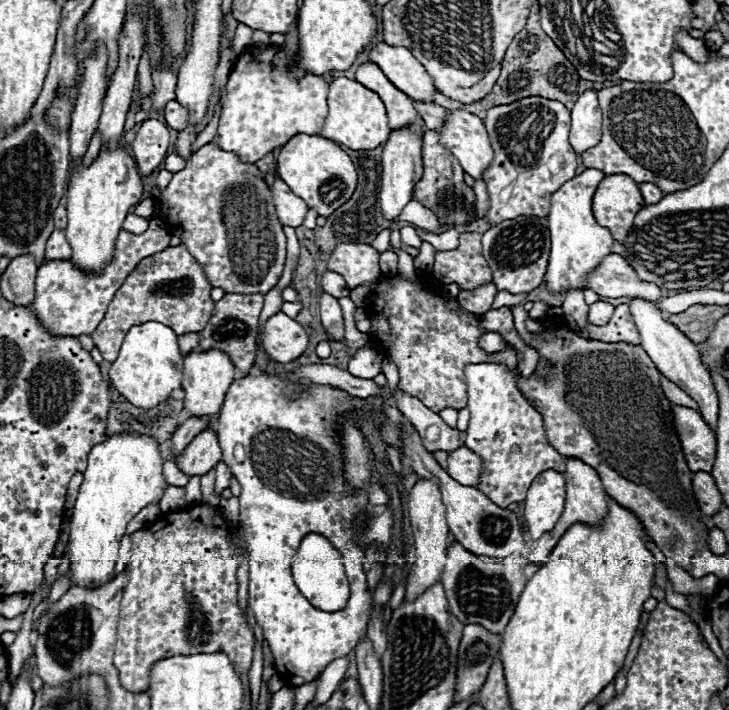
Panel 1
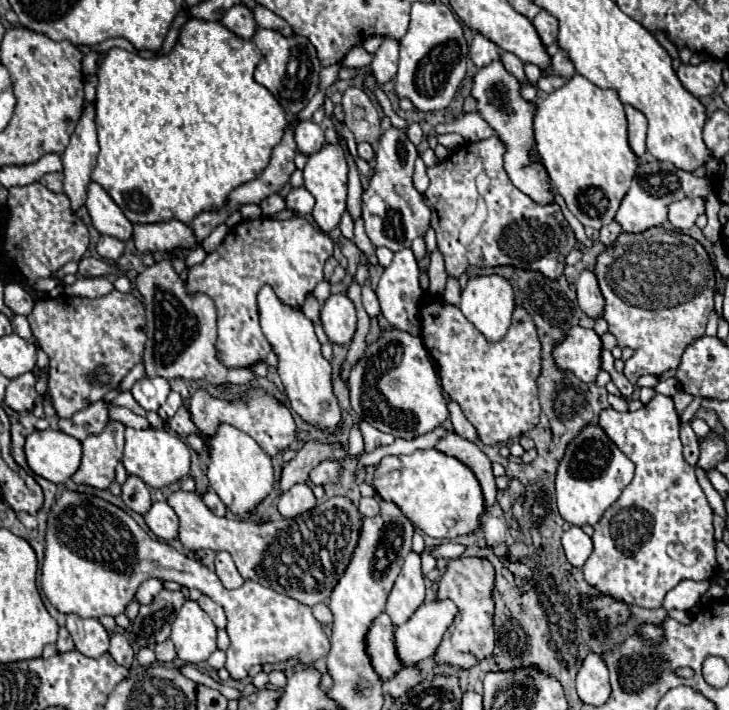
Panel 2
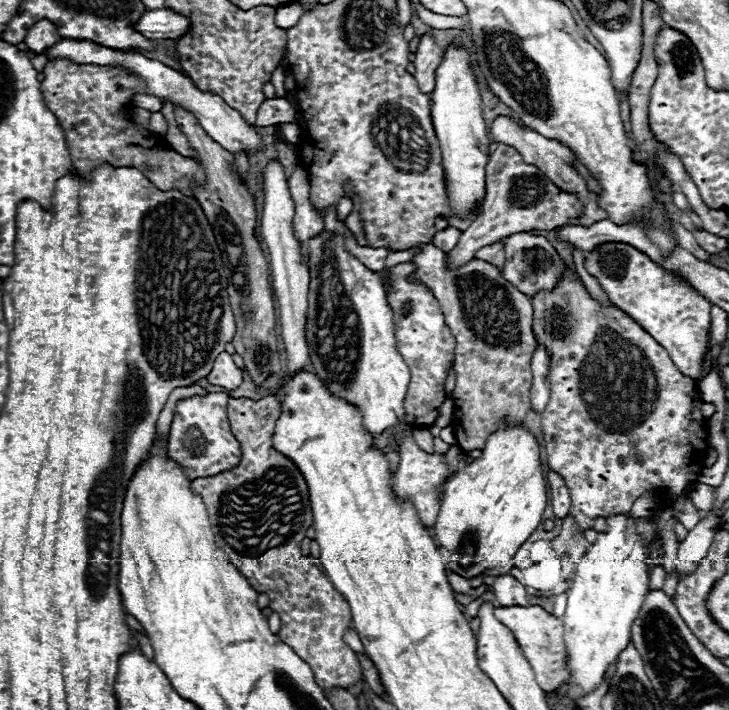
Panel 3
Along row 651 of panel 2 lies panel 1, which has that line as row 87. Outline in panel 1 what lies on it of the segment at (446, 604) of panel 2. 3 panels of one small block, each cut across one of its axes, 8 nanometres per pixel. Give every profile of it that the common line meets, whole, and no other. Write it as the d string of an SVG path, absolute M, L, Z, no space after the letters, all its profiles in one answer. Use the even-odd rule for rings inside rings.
M374 44L370 62L386 74L386 78L416 102L434 102L436 86L426 68L402 46Z

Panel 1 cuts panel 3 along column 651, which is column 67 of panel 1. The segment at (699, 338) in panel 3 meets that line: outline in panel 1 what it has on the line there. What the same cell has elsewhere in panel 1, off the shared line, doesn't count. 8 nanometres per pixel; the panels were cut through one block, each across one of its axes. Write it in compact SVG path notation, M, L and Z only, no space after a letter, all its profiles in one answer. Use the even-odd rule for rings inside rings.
M152 218L144 234L120 230L114 244L114 256L98 274L88 274L76 268L70 260L48 260L38 268L36 298L32 308L34 312L38 312L42 324L46 324L46 328L50 328L50 332L58 336L92 334L94 328L102 322L102 316L106 314L106 308L114 298L114 292L124 284L126 276L136 268L136 264L146 256L152 256L154 252L162 252L168 246L170 232L166 230L166 224L160 218Z

